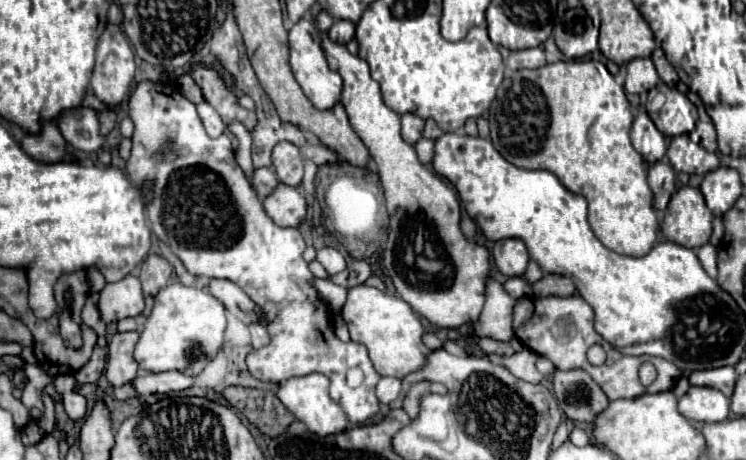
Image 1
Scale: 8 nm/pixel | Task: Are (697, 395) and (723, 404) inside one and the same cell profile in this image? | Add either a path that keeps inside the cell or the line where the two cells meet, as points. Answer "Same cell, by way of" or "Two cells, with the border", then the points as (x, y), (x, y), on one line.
Same cell, by way of (710, 397)

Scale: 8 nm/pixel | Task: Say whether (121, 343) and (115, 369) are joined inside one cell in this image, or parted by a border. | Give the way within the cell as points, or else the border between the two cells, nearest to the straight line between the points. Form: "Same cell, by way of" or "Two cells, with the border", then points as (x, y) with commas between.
Same cell, by way of (119, 356)

